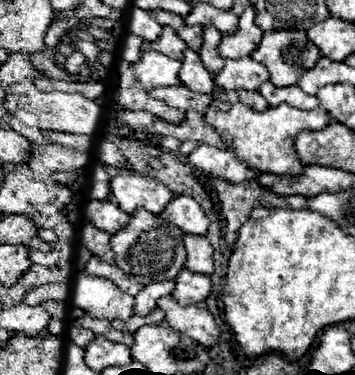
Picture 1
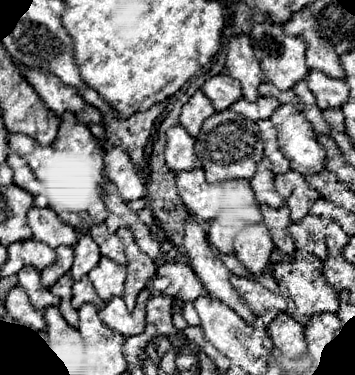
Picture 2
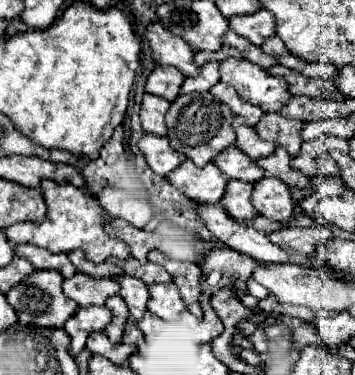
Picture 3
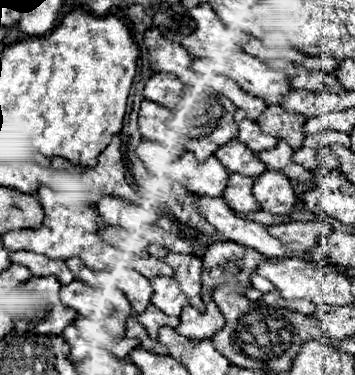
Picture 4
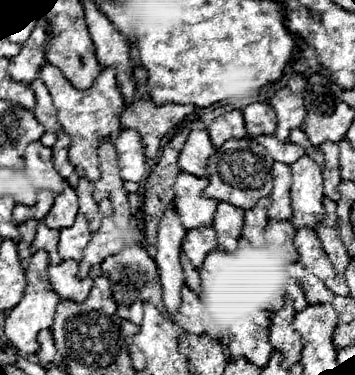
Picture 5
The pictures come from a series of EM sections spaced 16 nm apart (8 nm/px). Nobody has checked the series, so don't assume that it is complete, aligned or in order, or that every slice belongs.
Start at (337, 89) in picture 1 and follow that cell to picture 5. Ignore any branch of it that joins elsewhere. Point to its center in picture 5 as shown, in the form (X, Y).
(24, 68)

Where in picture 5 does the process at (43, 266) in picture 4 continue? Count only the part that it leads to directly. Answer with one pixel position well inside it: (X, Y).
(44, 111)

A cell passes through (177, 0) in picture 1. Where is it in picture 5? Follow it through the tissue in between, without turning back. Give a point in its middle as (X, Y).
(5, 290)

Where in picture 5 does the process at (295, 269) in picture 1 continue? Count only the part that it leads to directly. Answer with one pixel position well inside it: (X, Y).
(201, 43)

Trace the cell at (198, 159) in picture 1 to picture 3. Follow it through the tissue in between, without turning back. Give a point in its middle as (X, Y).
(117, 204)

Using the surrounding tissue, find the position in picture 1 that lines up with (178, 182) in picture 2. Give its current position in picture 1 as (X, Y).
(167, 189)

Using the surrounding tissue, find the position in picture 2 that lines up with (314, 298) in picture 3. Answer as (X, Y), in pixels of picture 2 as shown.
(236, 353)

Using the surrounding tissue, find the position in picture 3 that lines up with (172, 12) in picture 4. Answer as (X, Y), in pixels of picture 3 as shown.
(174, 5)

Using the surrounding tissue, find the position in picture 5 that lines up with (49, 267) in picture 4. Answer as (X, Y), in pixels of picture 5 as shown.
(48, 120)

